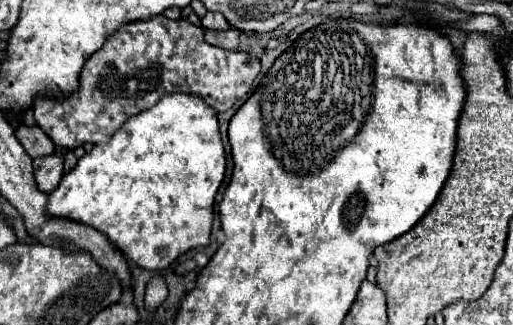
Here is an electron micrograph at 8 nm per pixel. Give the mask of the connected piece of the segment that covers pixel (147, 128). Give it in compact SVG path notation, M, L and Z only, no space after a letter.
M166 95L152 109L130 117L110 143L94 145L90 153L78 159L76 167L62 177L58 189L48 195L46 215L90 225L114 241L142 269L162 271L186 251L210 243L214 197L224 173L226 155L214 111L192 95Z

